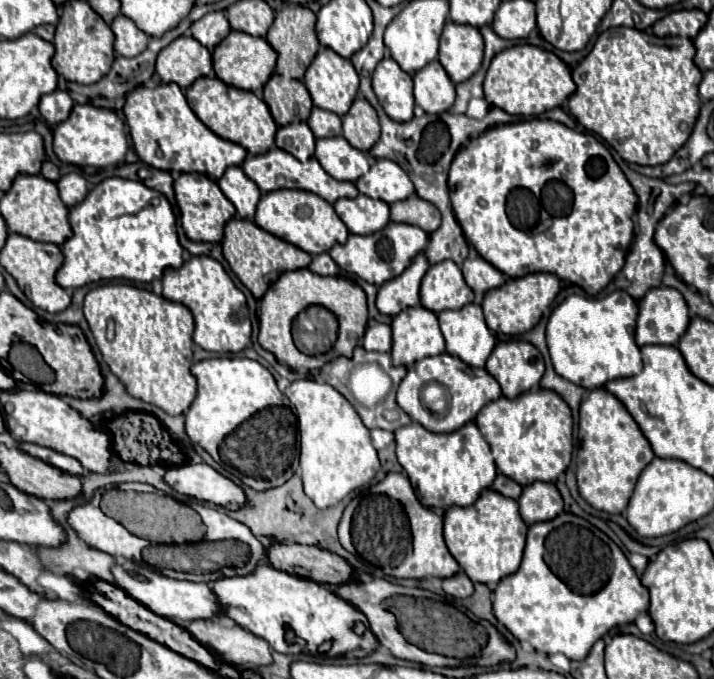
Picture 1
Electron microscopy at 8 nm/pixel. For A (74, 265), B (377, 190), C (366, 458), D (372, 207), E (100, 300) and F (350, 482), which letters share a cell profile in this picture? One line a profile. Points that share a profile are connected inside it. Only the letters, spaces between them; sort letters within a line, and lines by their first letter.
A
B
C F
D
E

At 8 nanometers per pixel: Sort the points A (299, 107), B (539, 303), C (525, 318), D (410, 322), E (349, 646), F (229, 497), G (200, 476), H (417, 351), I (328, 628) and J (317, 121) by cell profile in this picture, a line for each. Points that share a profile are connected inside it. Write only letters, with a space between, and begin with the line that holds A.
A
B C
D H
E I
F G
J

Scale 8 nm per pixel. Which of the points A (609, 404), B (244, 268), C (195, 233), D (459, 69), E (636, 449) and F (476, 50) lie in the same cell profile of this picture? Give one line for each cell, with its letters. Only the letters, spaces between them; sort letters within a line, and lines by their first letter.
A E
B
C
D F

